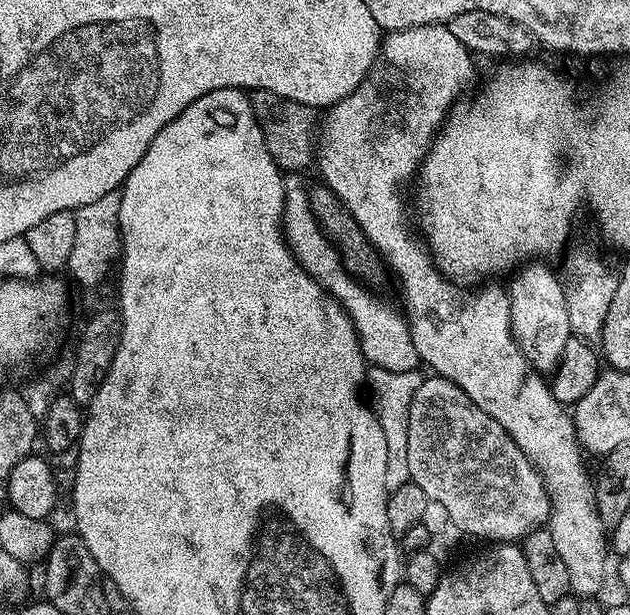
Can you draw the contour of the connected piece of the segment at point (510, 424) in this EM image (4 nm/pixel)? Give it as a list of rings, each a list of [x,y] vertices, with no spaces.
[[[441,23],[439,25],[423,25],[422,27],[410,27],[409,29],[394,29],[391,30],[383,38],[380,47],[380,56],[371,73],[365,77],[363,83],[358,86],[350,95],[346,95],[346,99],[342,99],[338,103],[327,106],[325,115],[318,125],[318,144],[316,146],[316,155],[314,158],[315,164],[320,164],[320,178],[323,184],[327,185],[328,190],[336,196],[344,205],[345,211],[358,223],[358,227],[366,235],[366,239],[376,248],[377,253],[380,254],[381,262],[386,266],[387,272],[396,276],[396,281],[400,284],[400,297],[404,300],[404,309],[402,308],[403,316],[408,322],[408,330],[412,336],[414,347],[418,351],[421,362],[426,366],[429,365],[433,374],[444,377],[448,381],[453,381],[456,386],[462,391],[466,391],[466,395],[470,395],[470,399],[474,403],[478,403],[478,407],[482,407],[482,411],[486,411],[486,415],[490,415],[490,419],[494,419],[494,423],[498,423],[506,431],[506,435],[510,435],[510,439],[514,439],[514,443],[519,447],[526,456],[532,460],[532,466],[540,472],[540,478],[544,480],[544,486],[548,489],[548,498],[552,501],[552,514],[548,517],[546,527],[550,531],[550,535],[554,535],[554,551],[562,559],[562,563],[566,566],[566,572],[570,575],[570,590],[577,598],[592,599],[597,596],[596,592],[604,585],[604,576],[608,573],[608,553],[610,554],[610,537],[606,532],[602,519],[598,515],[598,507],[596,506],[596,491],[593,484],[589,481],[586,474],[580,470],[580,455],[582,455],[582,448],[576,440],[576,428],[572,422],[571,412],[566,411],[565,406],[558,403],[558,399],[554,399],[549,382],[545,380],[541,374],[537,373],[532,365],[526,359],[526,355],[522,355],[522,351],[516,346],[515,339],[512,338],[512,328],[510,327],[510,298],[506,292],[505,286],[488,285],[480,294],[463,293],[461,286],[457,282],[447,278],[441,273],[435,261],[432,259],[431,252],[423,240],[408,226],[408,217],[410,221],[410,213],[404,210],[404,197],[400,194],[400,188],[404,184],[411,182],[416,174],[420,171],[420,164],[424,161],[424,157],[428,153],[428,148],[432,146],[432,140],[436,138],[436,134],[440,132],[440,126],[443,125],[453,105],[461,100],[460,92],[467,87],[472,81],[472,61],[474,61],[473,54],[469,53],[466,47],[462,47],[462,43],[458,43],[458,39],[454,39],[454,35],[450,35],[447,24]]]

